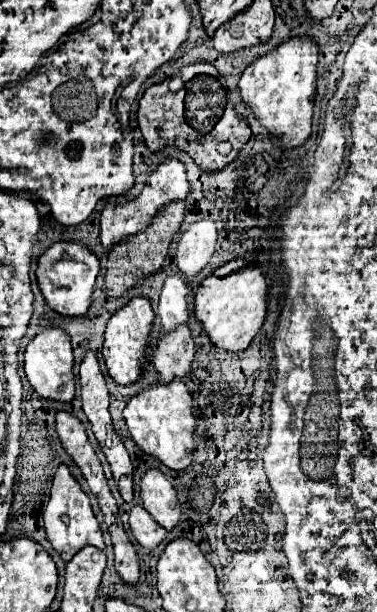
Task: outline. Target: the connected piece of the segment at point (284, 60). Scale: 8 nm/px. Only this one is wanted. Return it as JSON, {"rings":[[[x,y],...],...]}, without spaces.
{"rings":[[[291,38],[271,54],[249,64],[239,80],[241,100],[253,110],[279,148],[297,148],[311,136],[317,56],[317,44],[311,38]]]}

